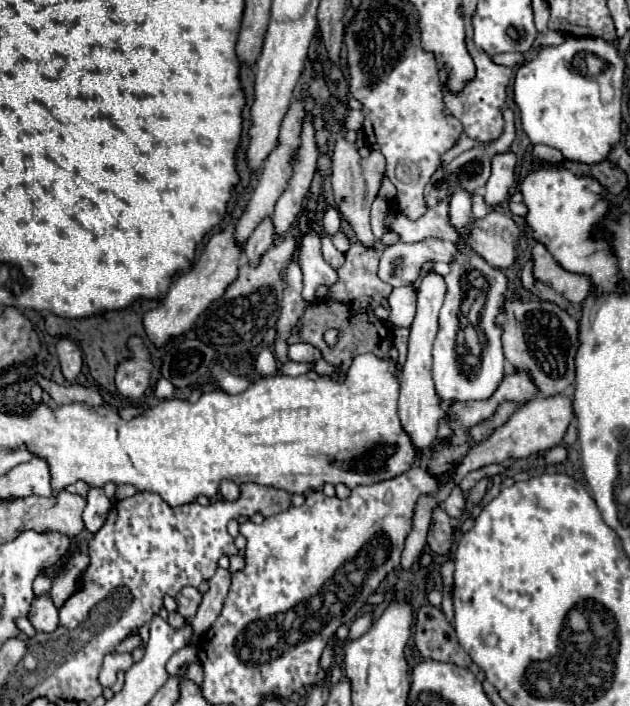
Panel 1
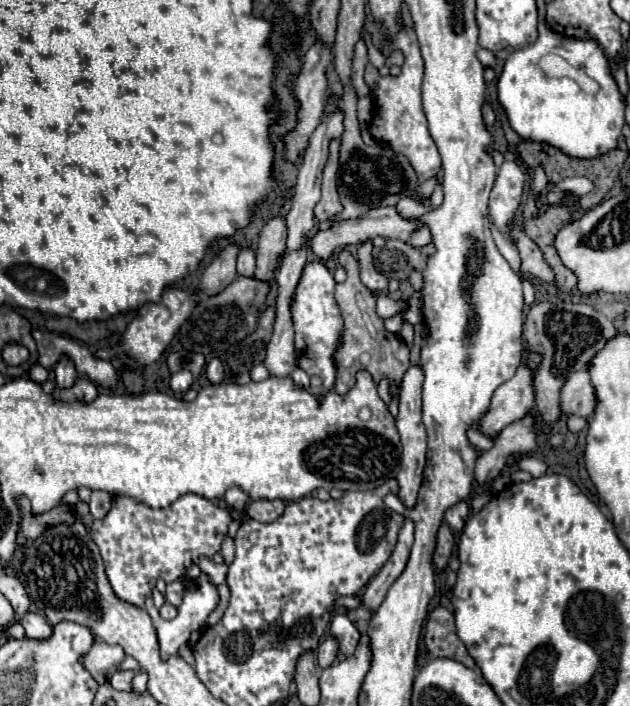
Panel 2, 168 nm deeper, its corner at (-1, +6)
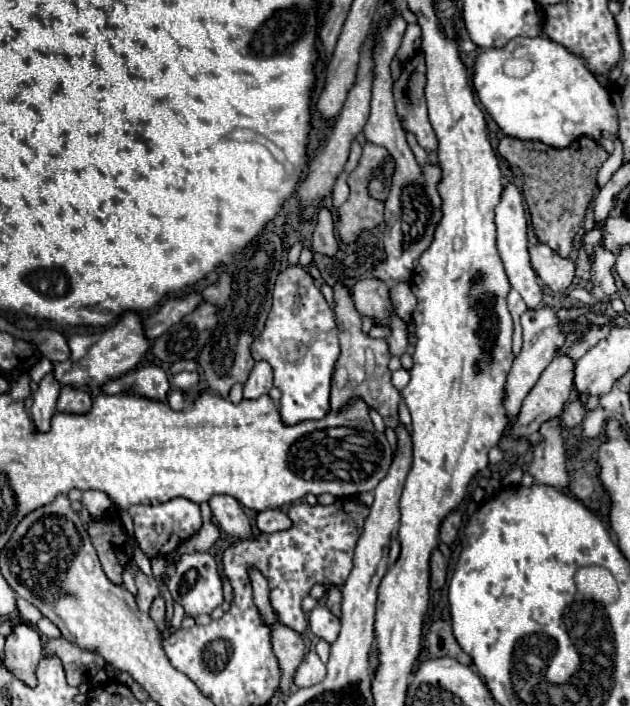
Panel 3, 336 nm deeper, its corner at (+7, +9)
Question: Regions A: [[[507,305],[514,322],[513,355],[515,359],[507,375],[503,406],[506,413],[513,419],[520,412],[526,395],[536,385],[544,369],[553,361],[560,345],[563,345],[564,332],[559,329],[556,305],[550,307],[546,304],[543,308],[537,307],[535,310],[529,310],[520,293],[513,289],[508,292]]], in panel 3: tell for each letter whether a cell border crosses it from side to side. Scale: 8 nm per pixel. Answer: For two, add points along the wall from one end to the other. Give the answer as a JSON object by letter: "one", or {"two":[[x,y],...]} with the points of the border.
{"A":{"two":[[528,310],[520,318],[522,342],[516,355]]}}

